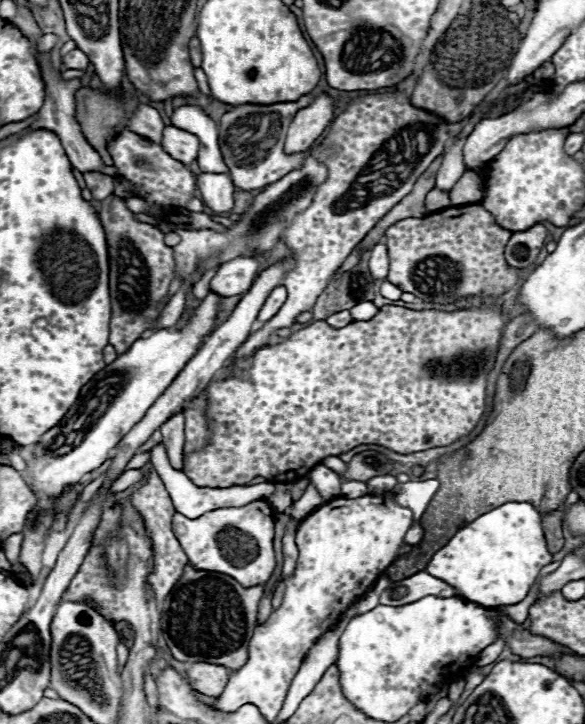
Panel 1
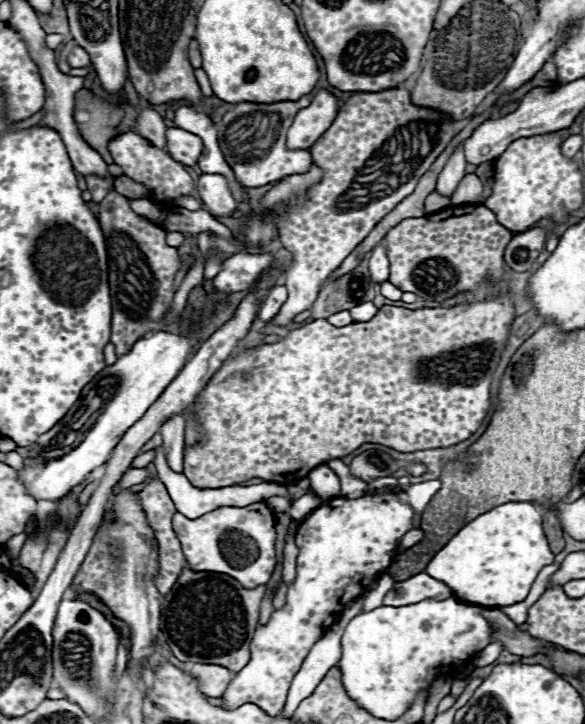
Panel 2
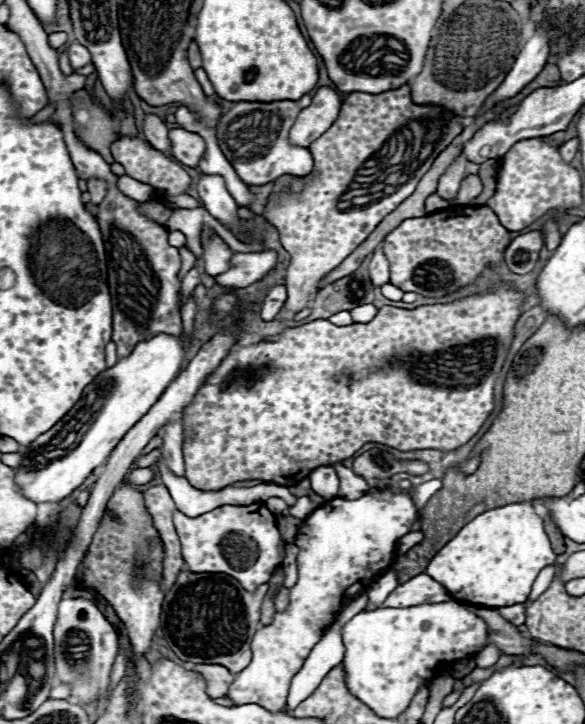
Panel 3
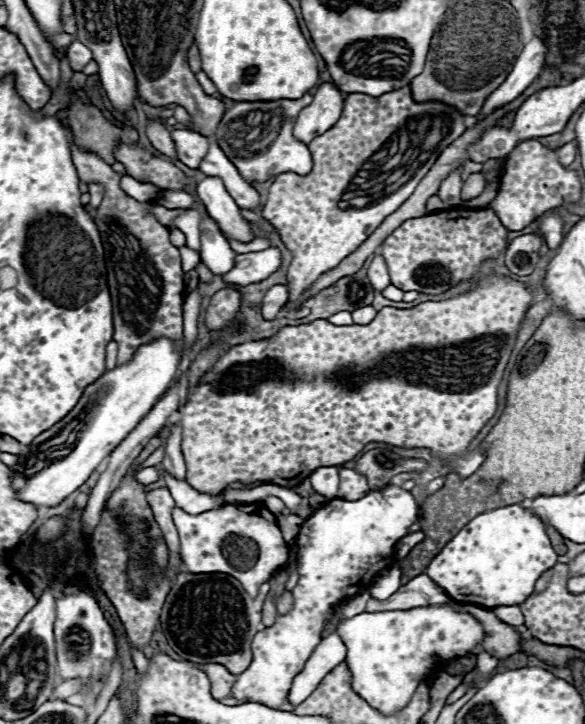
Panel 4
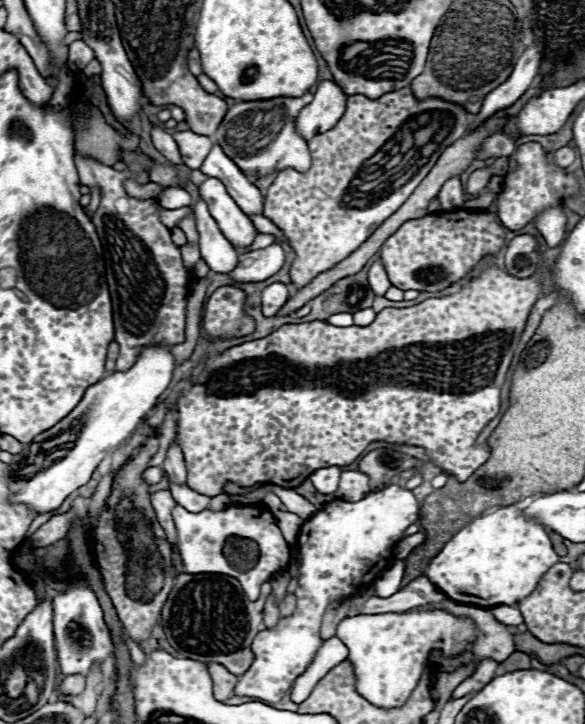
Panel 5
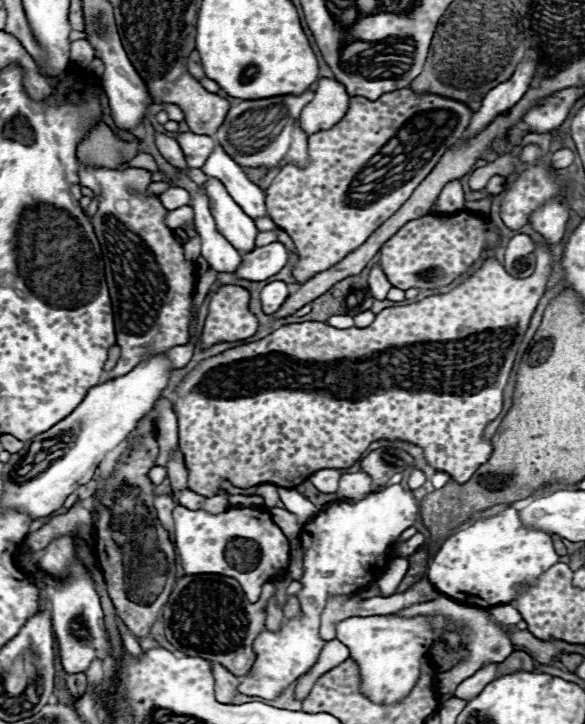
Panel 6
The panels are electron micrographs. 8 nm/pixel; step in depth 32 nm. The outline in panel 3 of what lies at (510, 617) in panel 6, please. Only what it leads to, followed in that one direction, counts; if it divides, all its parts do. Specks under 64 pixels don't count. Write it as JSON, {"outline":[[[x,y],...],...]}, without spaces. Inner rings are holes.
{"outline":[[[514,604],[514,606],[502,606],[500,608],[500,614],[506,618],[506,620],[510,620],[512,624],[524,624],[524,618],[526,618],[526,614],[524,614],[524,608],[526,608],[526,604]]]}

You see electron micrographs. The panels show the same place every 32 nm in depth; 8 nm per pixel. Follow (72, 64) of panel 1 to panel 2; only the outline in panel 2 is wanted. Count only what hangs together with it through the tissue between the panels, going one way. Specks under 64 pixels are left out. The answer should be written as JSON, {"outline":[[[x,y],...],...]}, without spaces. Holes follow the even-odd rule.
{"outline":[[[76,46],[76,50],[72,50],[68,56],[68,64],[70,64],[70,68],[86,68],[86,66],[90,66],[90,58],[82,48]]]}

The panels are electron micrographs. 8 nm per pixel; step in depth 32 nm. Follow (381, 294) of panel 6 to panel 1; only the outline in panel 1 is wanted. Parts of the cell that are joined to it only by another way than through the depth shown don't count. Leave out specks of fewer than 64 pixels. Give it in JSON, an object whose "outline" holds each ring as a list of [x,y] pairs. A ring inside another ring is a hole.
{"outline":[[[384,244],[372,246],[372,256],[370,256],[370,272],[374,278],[386,278],[388,274],[388,250]]]}

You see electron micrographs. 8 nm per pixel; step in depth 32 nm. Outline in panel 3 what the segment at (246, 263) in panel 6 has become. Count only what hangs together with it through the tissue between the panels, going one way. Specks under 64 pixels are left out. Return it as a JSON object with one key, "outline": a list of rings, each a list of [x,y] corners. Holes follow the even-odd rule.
{"outline":[[[274,250],[234,254],[230,258],[230,268],[216,276],[216,284],[220,284],[228,292],[234,292],[262,280],[268,272],[274,270],[274,266],[276,266]]]}

